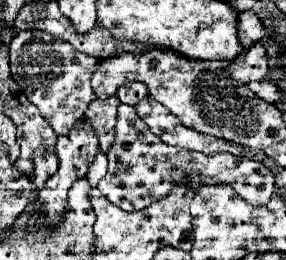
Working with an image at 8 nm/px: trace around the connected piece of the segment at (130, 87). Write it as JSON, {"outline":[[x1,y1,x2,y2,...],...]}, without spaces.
{"outline":[[136,81,134,83,128,83,128,85,122,85,118,89,118,99,122,103,126,103,126,105,136,105,136,101,142,101,146,95,148,95,146,85,136,83]]}

